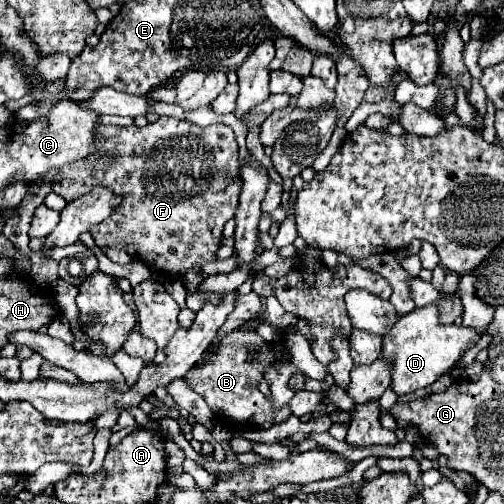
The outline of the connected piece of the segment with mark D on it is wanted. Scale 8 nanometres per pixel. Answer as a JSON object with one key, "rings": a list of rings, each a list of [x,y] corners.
{"rings":[[[429,303],[413,309],[411,313],[399,317],[399,321],[383,335],[383,357],[393,361],[391,387],[397,395],[413,393],[417,389],[429,387],[441,375],[449,373],[463,357],[463,353],[475,347],[481,339],[481,333],[467,329],[465,325],[441,325],[439,323],[439,305]]]}

